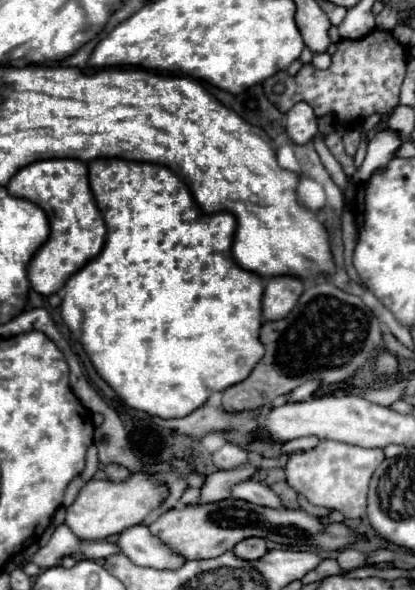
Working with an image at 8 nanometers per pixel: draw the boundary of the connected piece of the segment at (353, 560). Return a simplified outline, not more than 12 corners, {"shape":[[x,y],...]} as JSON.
{"shape":[[341,550],[337,562],[343,570],[365,566],[359,550]]}

